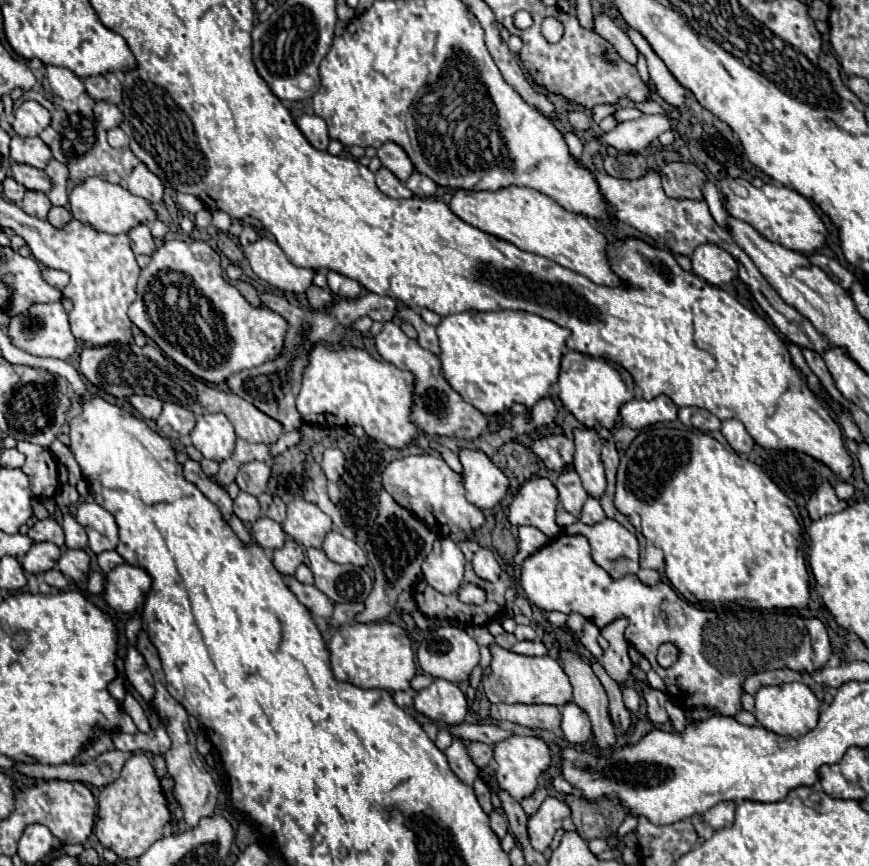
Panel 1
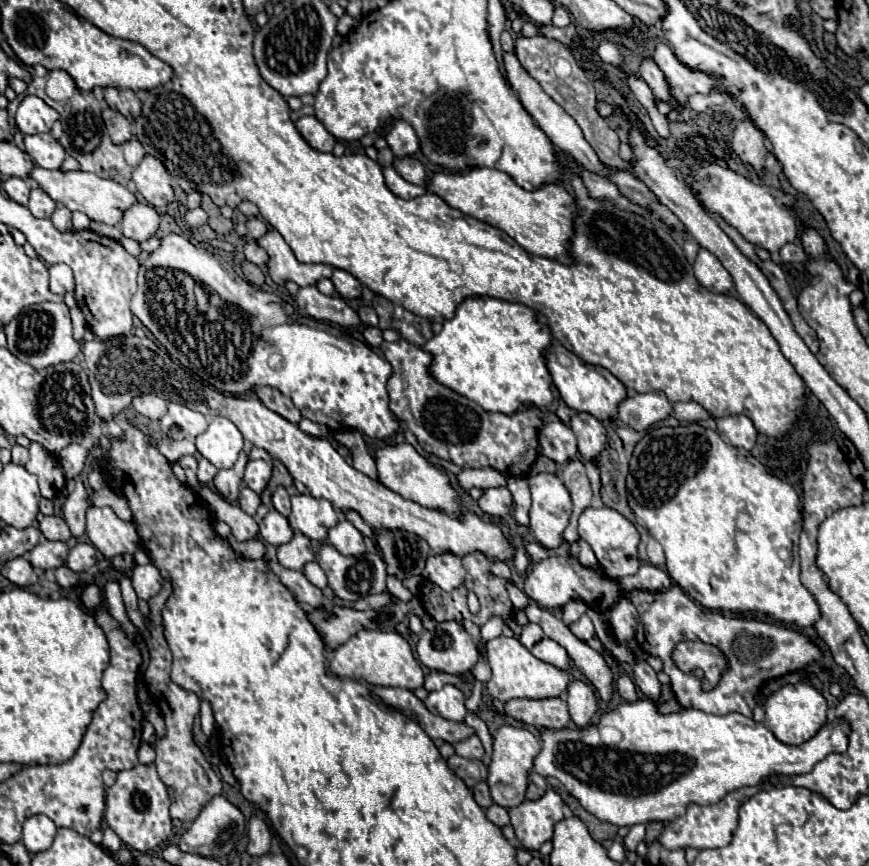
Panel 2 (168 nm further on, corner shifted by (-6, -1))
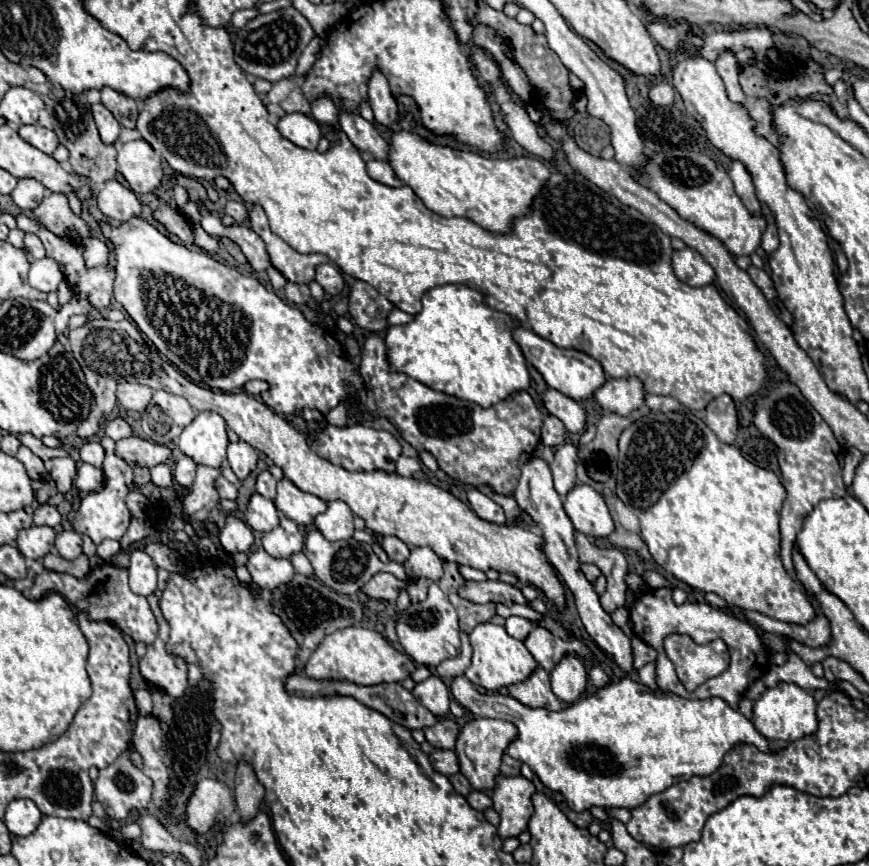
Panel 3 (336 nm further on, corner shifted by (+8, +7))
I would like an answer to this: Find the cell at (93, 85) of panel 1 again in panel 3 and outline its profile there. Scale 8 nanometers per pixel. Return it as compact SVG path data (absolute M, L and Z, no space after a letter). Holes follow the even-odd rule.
M102 88L102 104L114 114L114 118L124 128L134 128L136 116L138 116L138 102L126 94L120 94L112 88Z

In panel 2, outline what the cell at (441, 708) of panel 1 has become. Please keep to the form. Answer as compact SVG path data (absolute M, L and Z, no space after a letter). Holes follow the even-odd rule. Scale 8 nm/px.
M446 684L442 690L430 692L428 698L424 700L424 704L430 712L434 712L446 720L462 722L466 716L464 694L454 684Z

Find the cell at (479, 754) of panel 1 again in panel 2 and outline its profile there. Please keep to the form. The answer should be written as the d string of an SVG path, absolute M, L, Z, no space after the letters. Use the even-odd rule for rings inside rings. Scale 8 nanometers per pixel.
M472 734L472 736L468 736L466 740L460 740L460 742L452 744L452 746L454 746L454 750L456 750L458 756L470 758L470 760L480 760L482 754L484 754L482 742L480 742L480 738L478 738L476 734Z

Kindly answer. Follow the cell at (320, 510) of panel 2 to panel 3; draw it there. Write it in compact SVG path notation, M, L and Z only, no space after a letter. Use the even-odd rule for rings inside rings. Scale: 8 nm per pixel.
M290 480L278 482L278 496L274 500L276 508L290 520L294 520L300 526L308 526L314 522L314 518L324 512L326 502L318 496L306 494L300 488L296 488Z

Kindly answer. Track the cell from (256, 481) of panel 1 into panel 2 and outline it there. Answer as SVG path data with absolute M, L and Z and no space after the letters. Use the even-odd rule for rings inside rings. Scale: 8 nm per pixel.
M248 460L246 472L244 472L244 482L256 494L262 494L262 490L266 488L266 484L270 480L270 474L272 474L272 464L270 462L266 462L266 460Z

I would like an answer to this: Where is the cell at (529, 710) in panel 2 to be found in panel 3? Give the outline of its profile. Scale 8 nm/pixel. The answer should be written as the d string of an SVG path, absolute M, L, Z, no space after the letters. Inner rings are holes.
M538 668L528 680L508 686L508 692L512 698L528 704L528 708L546 708L552 712L562 708L562 702L554 696L550 688L550 678L542 668Z

